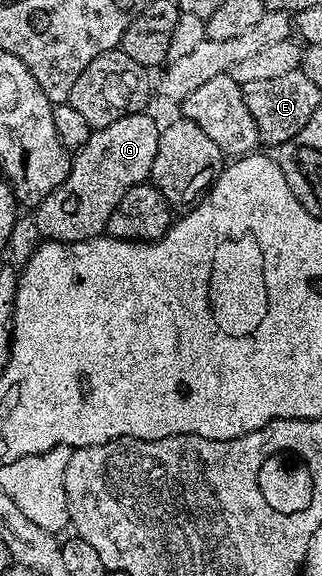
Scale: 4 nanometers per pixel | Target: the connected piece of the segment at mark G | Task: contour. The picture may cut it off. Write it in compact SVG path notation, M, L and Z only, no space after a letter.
M150 113L120 117L112 125L91 130L88 145L73 152L68 177L33 212L41 238L75 243L103 234L120 197L149 180L158 152L159 130L160 123Z

